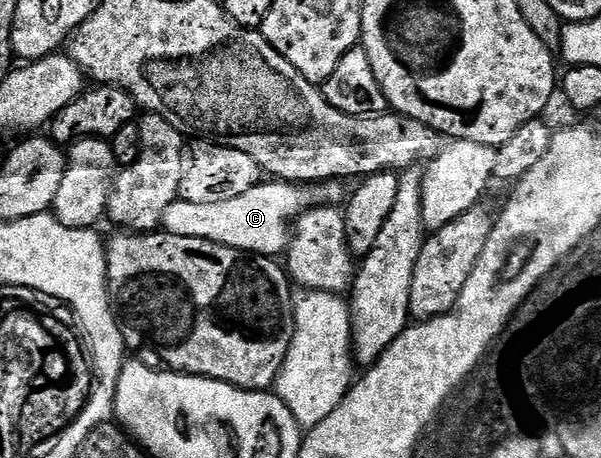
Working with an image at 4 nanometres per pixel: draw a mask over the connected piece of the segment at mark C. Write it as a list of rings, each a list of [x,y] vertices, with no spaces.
[[[269,179],[236,199],[227,199],[227,203],[187,203],[178,199],[163,211],[161,225],[171,235],[207,239],[244,253],[276,258],[277,253],[284,254],[289,248],[291,223],[314,204],[313,195],[307,189],[310,188],[301,183]]]

